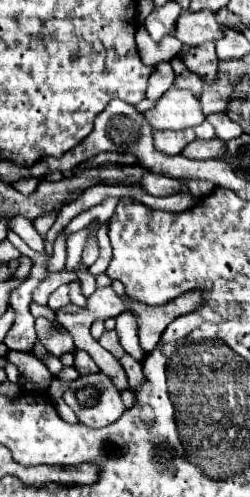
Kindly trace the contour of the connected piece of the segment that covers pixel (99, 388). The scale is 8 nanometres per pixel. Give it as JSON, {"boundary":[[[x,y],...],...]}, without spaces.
{"boundary":[[[103,374],[79,376],[69,384],[63,400],[77,414],[79,422],[89,428],[109,426],[125,412],[119,390]]]}

